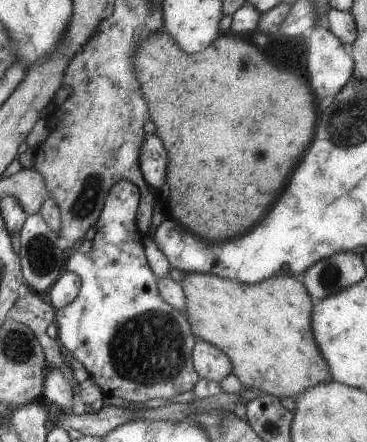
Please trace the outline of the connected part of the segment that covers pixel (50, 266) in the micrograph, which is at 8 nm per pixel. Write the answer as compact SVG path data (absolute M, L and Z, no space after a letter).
M40 212L29 215L19 233L18 255L20 256L20 265L22 265L22 275L24 275L30 290L37 294L44 293L66 271L65 263L71 255L70 251L61 244L59 235L50 229Z

